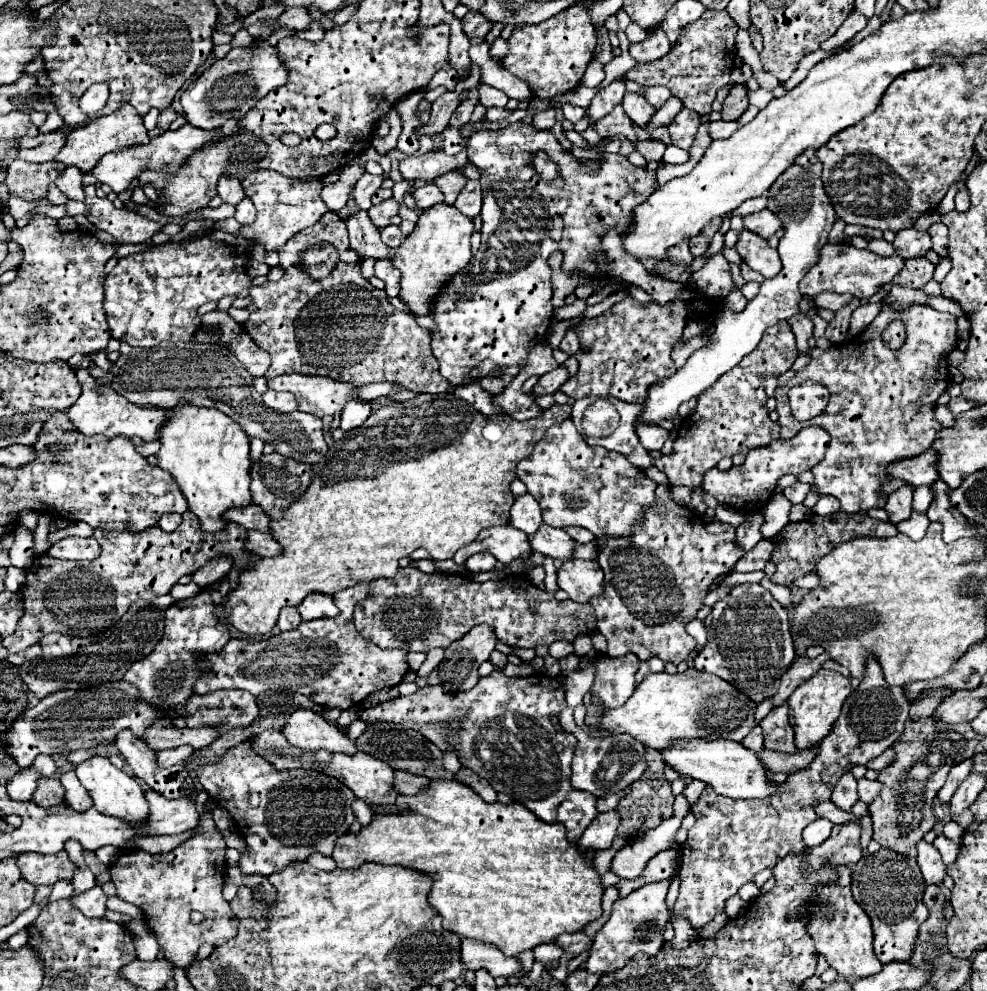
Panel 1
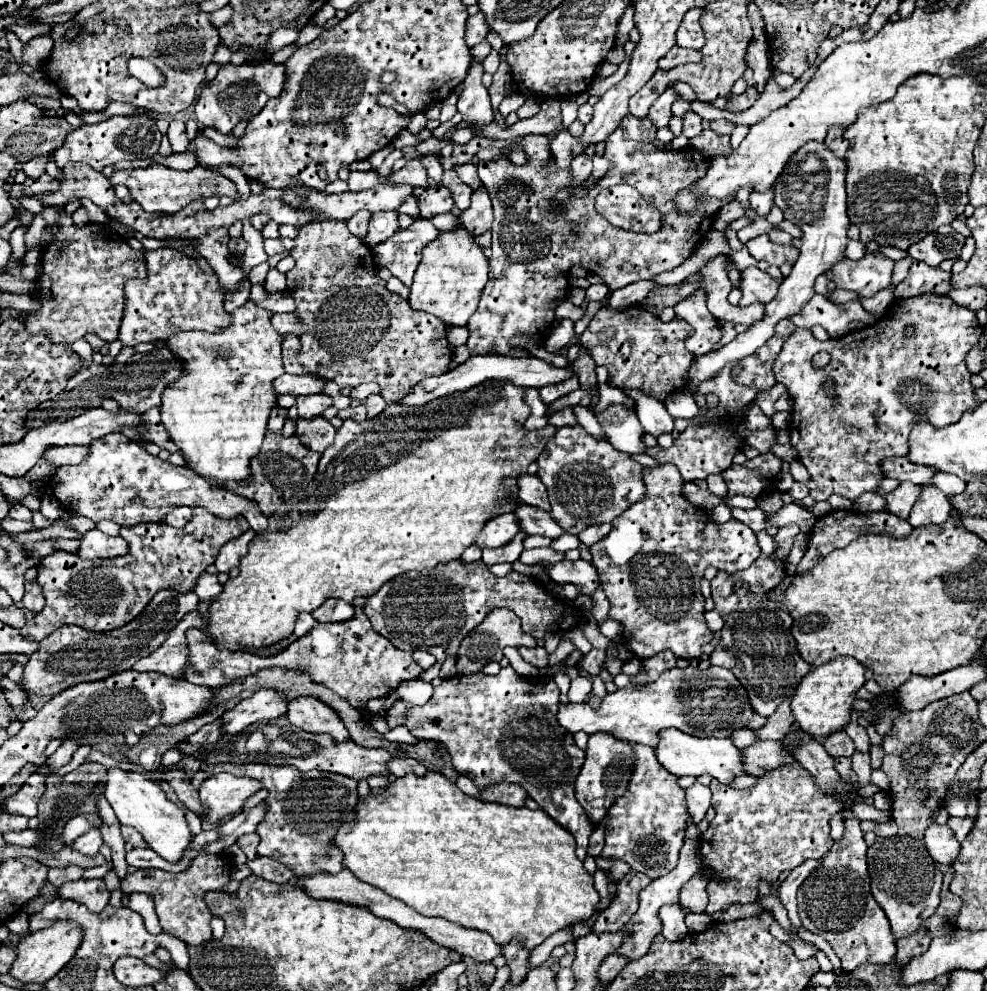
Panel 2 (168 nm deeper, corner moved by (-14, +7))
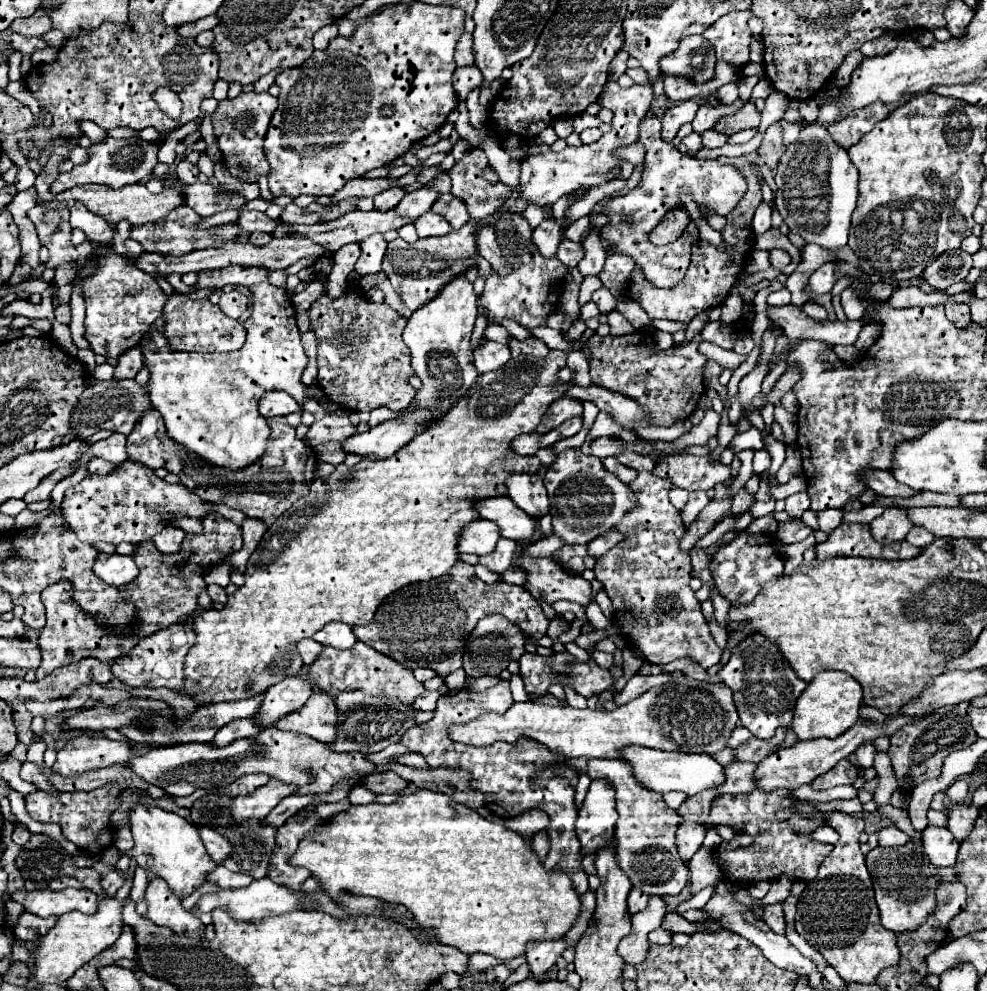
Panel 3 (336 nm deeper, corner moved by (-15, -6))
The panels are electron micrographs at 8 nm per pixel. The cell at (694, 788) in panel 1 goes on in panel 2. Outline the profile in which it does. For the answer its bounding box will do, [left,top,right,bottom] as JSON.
[686,783,712,823]

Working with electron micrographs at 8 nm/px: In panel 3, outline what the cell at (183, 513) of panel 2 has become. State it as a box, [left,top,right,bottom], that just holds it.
[151,530,185,554]

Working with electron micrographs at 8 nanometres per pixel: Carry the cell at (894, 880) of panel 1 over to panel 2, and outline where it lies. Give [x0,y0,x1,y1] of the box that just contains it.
[868,835,944,939]

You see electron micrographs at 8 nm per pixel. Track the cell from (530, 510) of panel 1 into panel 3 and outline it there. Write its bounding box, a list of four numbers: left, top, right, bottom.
[505,474,549,520]

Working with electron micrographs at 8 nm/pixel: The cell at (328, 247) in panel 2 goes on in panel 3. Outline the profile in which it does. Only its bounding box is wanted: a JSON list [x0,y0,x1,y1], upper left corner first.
[311,288,415,412]

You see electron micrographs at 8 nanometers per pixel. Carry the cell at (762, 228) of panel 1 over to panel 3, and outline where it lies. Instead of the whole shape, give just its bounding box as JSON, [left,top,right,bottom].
[769,250,791,270]

